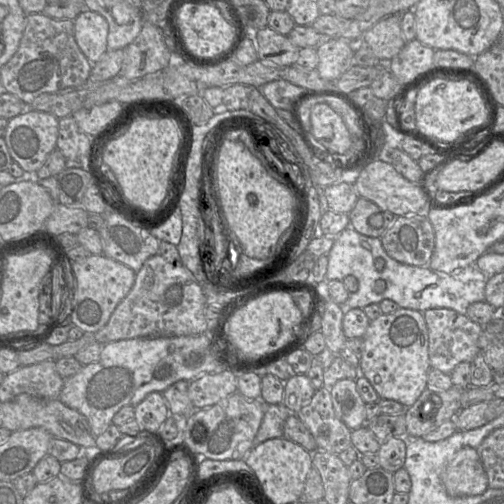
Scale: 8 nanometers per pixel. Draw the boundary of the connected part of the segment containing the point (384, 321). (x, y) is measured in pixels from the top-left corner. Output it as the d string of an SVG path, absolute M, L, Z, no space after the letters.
M401 308L389 314L381 314L369 322L363 336L359 374L365 376L380 399L389 399L408 408L414 404L427 387L430 370L428 331L423 313Z

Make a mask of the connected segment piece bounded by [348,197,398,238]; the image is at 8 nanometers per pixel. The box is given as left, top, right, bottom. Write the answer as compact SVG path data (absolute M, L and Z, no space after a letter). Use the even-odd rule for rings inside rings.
M359 197L348 213L349 227L352 227L358 233L369 236L380 238L394 223L398 216L391 212L383 211L375 203ZM374 214L381 214L383 217L383 225L379 228L372 228L368 224L368 218Z

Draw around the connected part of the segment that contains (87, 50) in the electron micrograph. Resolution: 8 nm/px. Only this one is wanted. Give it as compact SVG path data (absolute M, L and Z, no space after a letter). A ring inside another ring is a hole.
M82 9L73 23L78 47L90 63L96 63L108 50L107 20L98 12Z

